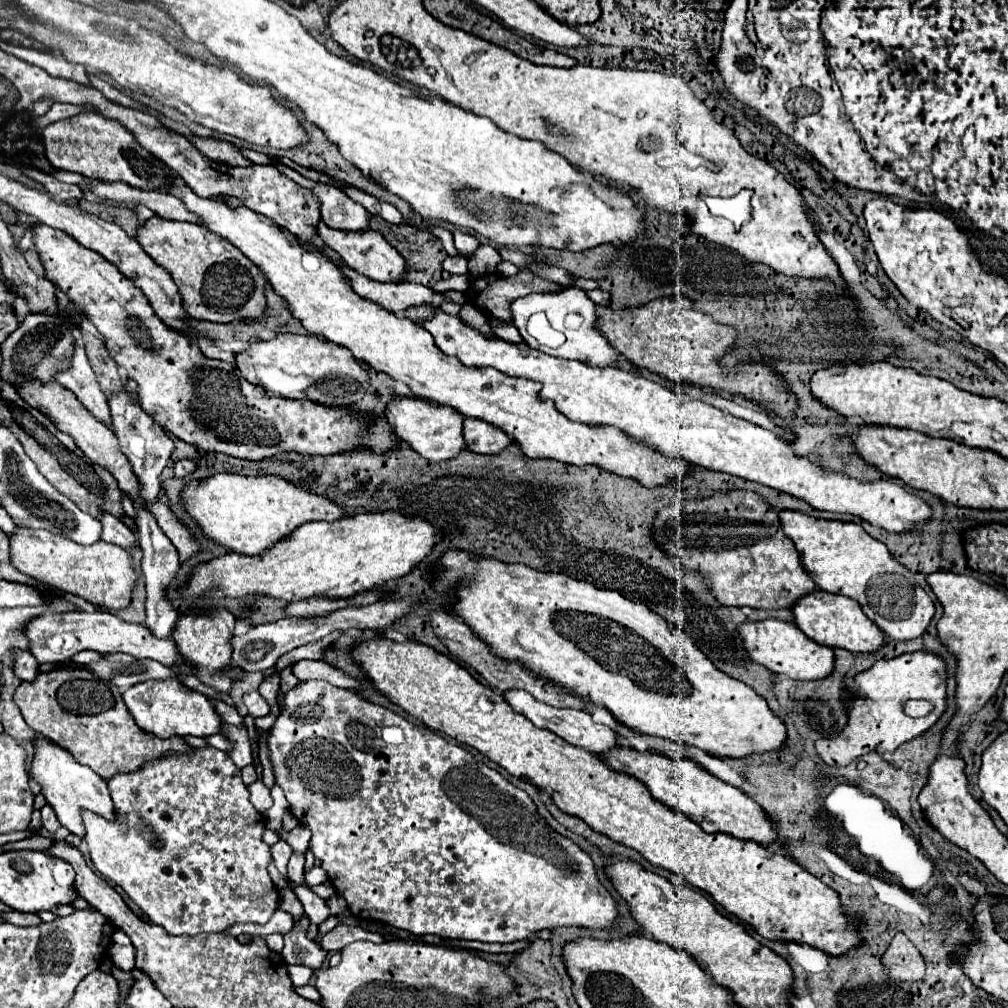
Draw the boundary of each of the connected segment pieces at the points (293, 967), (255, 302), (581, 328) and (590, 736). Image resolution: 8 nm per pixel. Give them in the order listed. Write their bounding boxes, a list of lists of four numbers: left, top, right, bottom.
[[287,964,313,986],[137,216,265,324],[511,288,621,368],[503,690,619,756]]

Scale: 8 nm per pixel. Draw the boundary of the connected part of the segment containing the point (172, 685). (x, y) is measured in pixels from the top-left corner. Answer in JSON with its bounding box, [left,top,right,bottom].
[123,680,221,738]

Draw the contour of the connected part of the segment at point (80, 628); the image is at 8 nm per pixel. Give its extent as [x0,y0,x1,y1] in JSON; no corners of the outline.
[25,610,189,672]

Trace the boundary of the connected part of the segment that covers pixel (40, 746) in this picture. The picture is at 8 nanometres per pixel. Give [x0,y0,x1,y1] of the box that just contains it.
[31,742,115,838]

